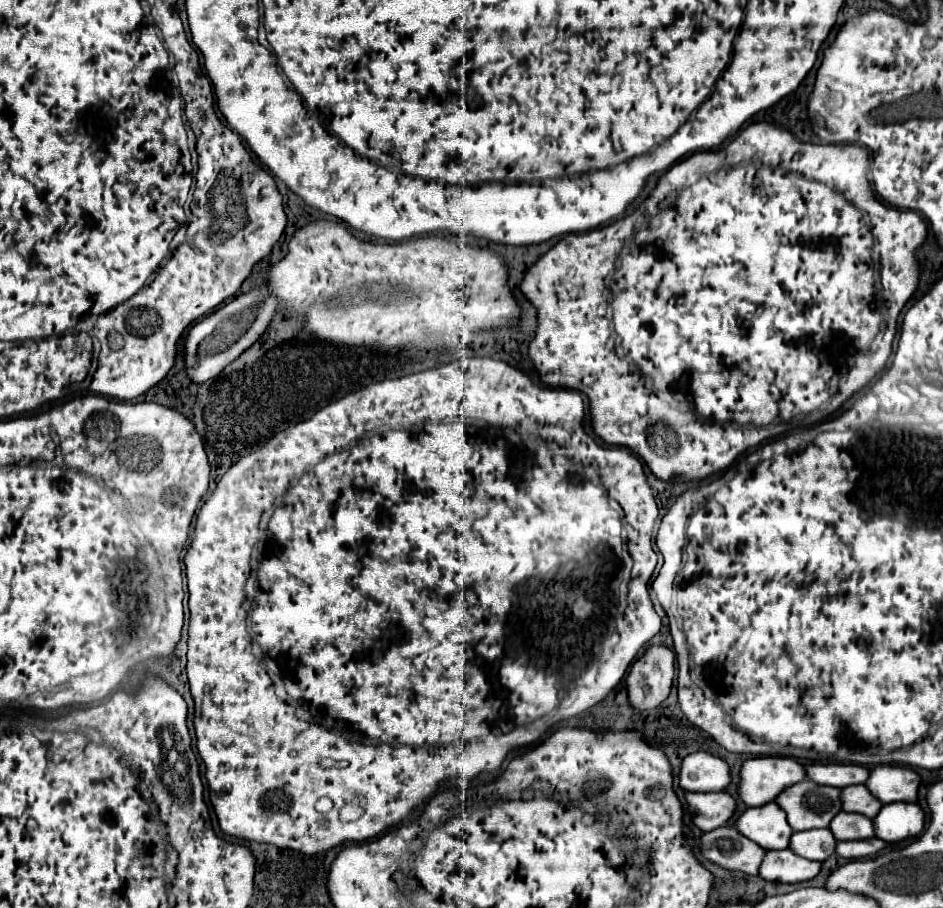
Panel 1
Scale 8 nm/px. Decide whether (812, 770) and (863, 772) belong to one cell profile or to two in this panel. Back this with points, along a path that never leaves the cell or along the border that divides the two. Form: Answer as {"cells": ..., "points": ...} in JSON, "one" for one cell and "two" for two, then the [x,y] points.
{"cells":"one","points":[[830,770]]}

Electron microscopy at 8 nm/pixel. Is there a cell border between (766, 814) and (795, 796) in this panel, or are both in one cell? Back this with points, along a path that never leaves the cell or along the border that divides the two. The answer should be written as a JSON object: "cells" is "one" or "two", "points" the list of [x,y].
{"cells":"two","points":[[775,802],[778,803],[778,805],[782,809],[784,809],[787,815],[788,823],[795,832]]}

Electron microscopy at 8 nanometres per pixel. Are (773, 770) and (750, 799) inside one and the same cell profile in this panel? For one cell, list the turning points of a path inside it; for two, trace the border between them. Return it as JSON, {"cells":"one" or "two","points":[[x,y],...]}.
{"cells":"one","points":[[769,789]]}

